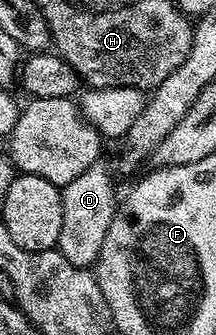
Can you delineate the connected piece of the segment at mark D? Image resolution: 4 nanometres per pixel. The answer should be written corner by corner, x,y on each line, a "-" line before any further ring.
94,163
85,173
62,188
62,225
56,246
62,256
75,267
87,269
94,266
117,210
115,185
105,163

